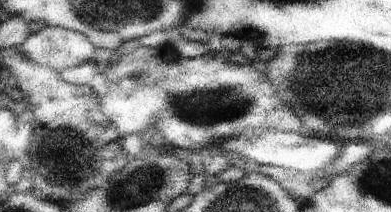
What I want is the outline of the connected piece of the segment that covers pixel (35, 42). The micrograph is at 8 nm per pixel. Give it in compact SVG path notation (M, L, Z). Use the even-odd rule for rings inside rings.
M59 26L34 28L20 45L20 51L29 61L58 72L83 62L98 63L98 49L86 35Z

